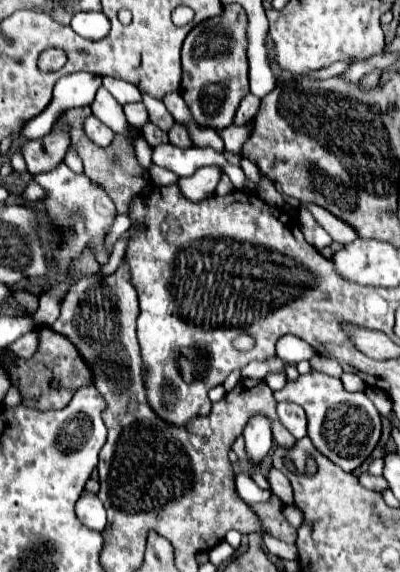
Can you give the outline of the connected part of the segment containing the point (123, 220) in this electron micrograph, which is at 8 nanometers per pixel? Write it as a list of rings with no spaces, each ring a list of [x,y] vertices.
[[[118,214],[114,224],[112,224],[112,230],[108,232],[106,237],[106,246],[109,246],[110,250],[112,250],[116,238],[120,238],[120,234],[124,234],[128,228],[130,228],[130,218],[126,214]]]

